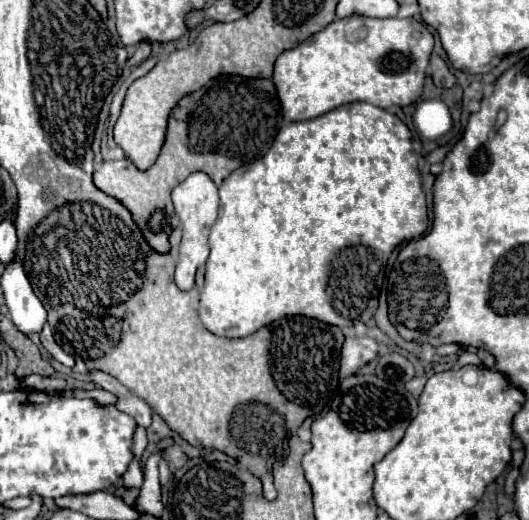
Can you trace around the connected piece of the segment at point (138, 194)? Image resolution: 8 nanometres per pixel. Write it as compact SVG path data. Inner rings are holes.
M233 75L217 77L217 79L211 79L207 85L203 85L201 89L185 95L175 105L175 109L169 115L163 149L161 149L159 159L155 161L153 167L149 167L147 171L139 171L135 167L129 167L127 159L105 161L101 165L101 169L95 171L97 175L93 173L93 183L97 181L95 183L97 189L115 197L123 207L129 209L129 213L133 215L133 221L141 229L143 237L157 253L167 253L169 251L169 231L173 231L177 225L173 203L169 201L173 187L195 171L207 173L215 185L221 185L223 179L229 177L241 165L249 165L251 161L261 159L269 151L281 125L283 125L281 105L279 105L279 99L277 99L271 79L245 79L245 77L233 77Z

